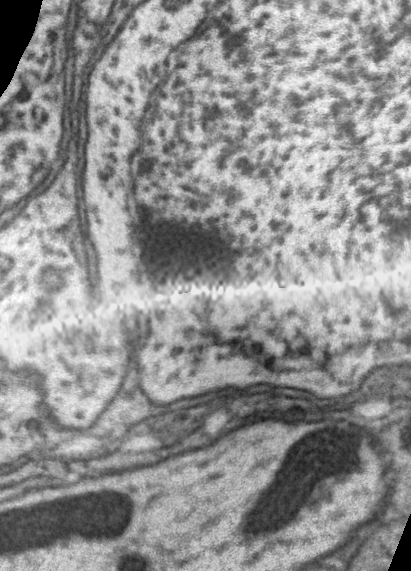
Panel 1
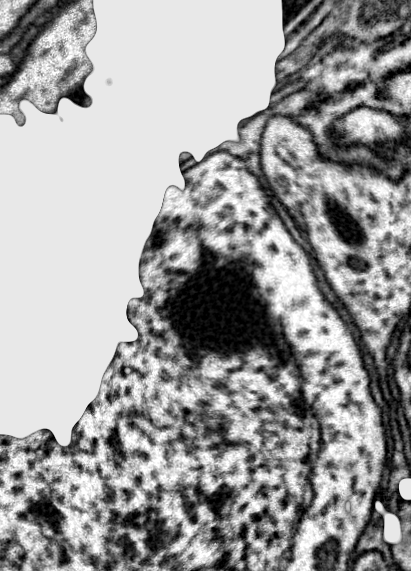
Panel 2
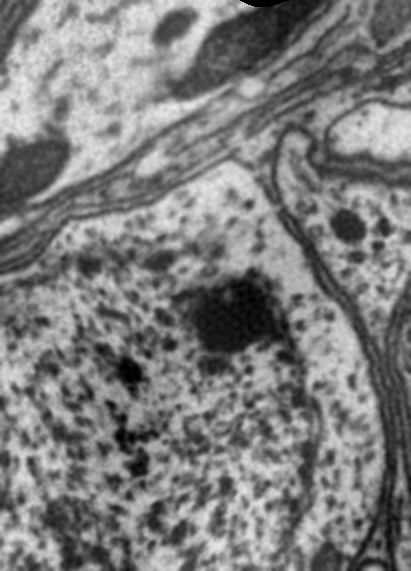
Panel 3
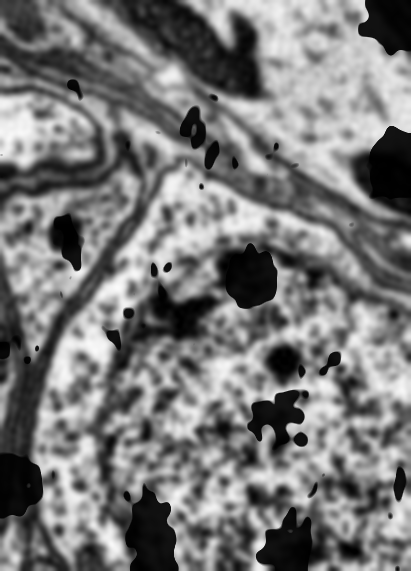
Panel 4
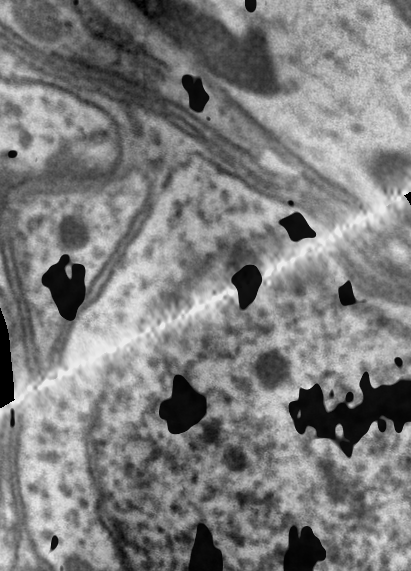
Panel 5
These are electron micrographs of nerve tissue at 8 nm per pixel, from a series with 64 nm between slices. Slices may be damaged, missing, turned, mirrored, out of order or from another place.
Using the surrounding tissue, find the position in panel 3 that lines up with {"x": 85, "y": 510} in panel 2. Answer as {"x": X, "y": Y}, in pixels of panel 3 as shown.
{"x": 99, "y": 518}

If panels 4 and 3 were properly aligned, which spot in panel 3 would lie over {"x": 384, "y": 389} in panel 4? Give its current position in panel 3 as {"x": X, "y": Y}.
{"x": 24, "y": 375}

